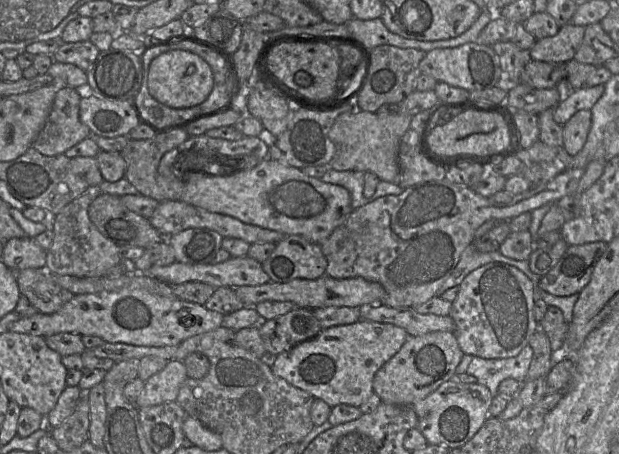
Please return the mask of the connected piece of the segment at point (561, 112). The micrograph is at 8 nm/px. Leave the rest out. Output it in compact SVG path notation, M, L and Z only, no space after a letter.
M603 84L570 90L554 108L555 122L563 126L576 112L584 109L591 110L603 92Z

